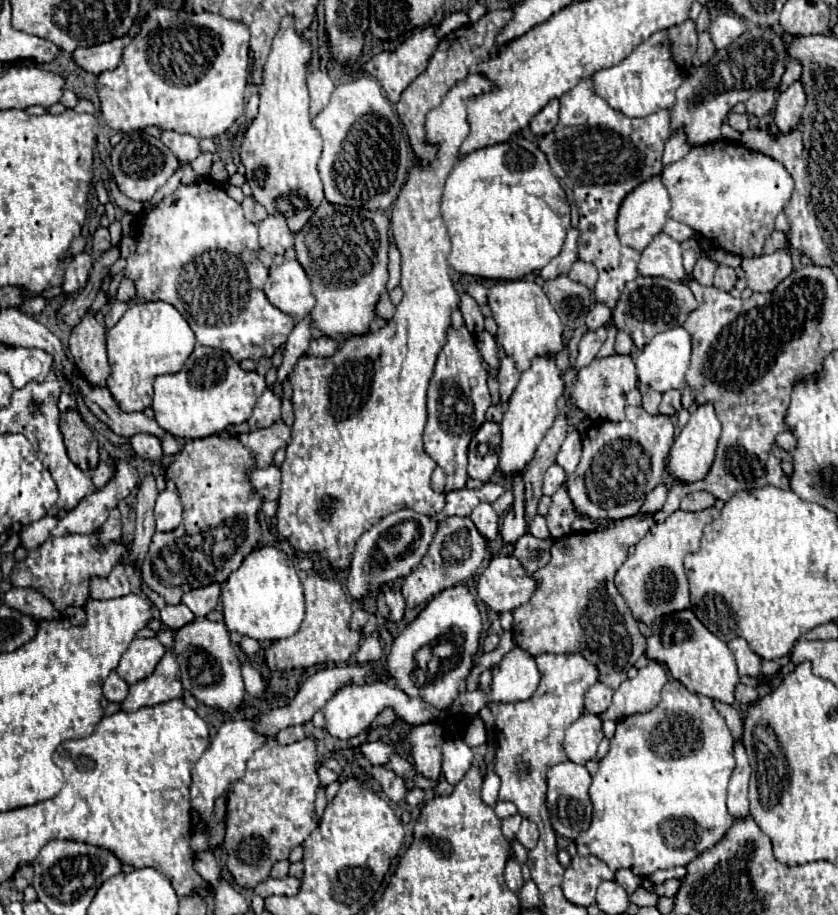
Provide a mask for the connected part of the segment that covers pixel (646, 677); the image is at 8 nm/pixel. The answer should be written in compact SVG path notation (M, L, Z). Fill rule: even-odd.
M652 660L646 668L638 670L636 678L628 678L620 684L620 688L613 694L608 712L602 712L600 718L616 722L620 718L626 718L628 714L650 712L658 704L660 692L666 682L666 668ZM616 706L620 706L620 710Z

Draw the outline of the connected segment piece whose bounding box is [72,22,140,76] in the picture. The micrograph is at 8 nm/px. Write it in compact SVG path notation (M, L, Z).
M134 22L130 32L126 36L120 36L118 40L110 40L110 42L96 44L90 48L76 48L72 58L80 68L84 68L86 72L92 72L96 76L106 70L114 70L122 62L122 52L126 48L126 44L130 44L130 40L136 36L138 28L140 28L140 24Z

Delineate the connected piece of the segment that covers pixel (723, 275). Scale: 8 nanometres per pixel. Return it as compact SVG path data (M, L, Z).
M718 266L716 270L716 278L714 278L714 286L718 290L724 290L724 292L730 292L736 284L736 272L728 266Z

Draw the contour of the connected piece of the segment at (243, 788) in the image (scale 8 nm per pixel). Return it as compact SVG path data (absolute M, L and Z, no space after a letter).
M304 738L300 742L294 742L294 744L288 744L288 746L280 746L276 740L268 740L260 750L254 752L252 760L248 760L246 764L246 774L232 784L230 788L230 794L228 794L228 816L226 816L226 836L224 836L224 848L228 852L228 870L232 872L234 880L238 882L238 886L242 888L254 888L258 882L266 880L270 876L270 868L278 862L278 860L284 860L288 858L290 850L296 848L298 844L302 844L310 832L318 826L316 824L316 814L314 814L314 798L316 798L316 790L318 790L318 772L316 772L316 766L318 766L318 758L316 758L316 744L312 738Z

